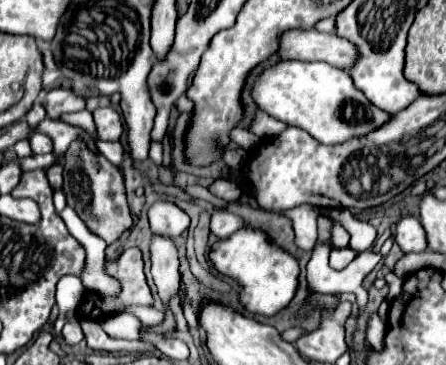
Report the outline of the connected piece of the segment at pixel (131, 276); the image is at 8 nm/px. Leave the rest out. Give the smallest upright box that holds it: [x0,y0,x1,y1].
[99,247,153,317]

